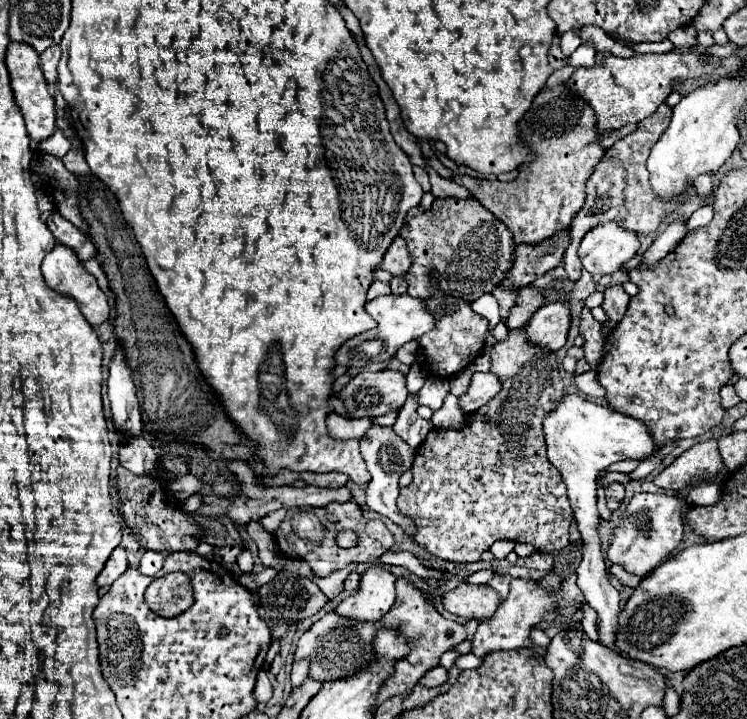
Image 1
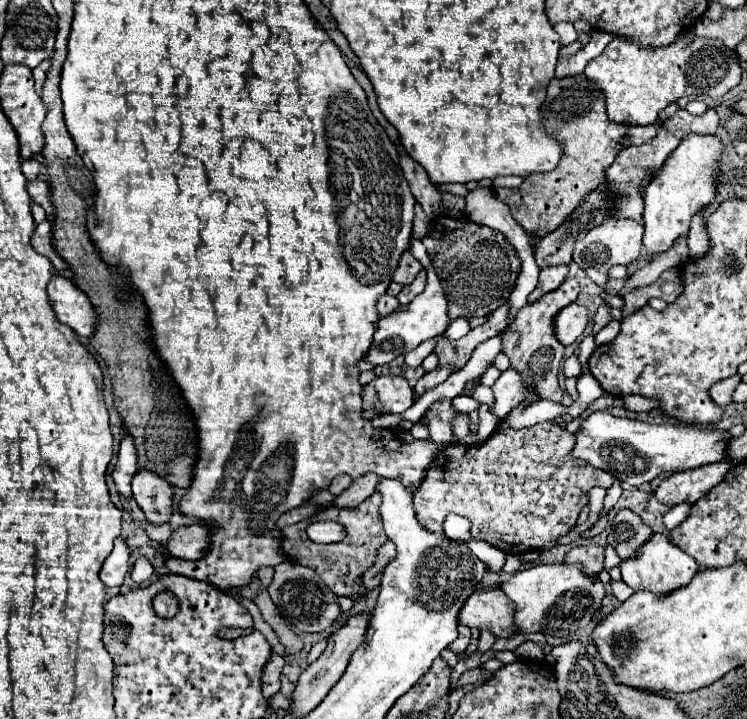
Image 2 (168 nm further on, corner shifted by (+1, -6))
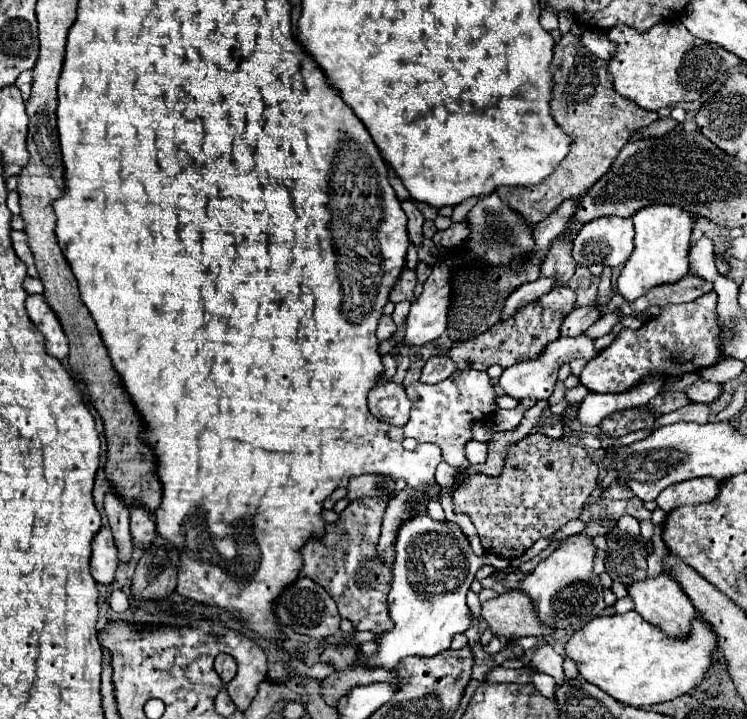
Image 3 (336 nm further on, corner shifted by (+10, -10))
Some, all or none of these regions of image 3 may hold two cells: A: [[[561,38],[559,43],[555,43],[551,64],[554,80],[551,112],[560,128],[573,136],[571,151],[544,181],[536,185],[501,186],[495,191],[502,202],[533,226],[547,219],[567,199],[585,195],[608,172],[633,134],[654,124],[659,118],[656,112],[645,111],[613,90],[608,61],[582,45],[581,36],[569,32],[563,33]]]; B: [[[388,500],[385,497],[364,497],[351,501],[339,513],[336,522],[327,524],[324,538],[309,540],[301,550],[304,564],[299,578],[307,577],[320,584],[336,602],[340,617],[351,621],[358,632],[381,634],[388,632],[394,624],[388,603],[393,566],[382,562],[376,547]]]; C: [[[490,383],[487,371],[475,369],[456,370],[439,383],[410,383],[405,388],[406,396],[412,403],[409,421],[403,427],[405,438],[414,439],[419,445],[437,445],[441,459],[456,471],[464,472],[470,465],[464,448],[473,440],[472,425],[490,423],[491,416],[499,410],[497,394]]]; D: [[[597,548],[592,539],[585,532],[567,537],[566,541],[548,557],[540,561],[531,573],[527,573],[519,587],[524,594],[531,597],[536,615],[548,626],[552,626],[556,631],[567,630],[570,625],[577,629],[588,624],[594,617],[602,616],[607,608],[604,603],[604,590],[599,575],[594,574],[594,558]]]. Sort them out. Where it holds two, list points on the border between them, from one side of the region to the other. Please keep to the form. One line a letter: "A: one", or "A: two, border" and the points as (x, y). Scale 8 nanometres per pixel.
A: one
B: one
C: one
D: one

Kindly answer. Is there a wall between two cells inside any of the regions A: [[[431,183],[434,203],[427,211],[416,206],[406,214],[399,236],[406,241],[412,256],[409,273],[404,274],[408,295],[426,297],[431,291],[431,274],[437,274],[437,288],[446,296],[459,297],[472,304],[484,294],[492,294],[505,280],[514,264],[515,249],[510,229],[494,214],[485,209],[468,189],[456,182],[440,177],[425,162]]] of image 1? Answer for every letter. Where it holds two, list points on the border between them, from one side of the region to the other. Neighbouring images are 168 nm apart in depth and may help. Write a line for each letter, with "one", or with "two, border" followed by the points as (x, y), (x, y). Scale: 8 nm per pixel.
A: two, border (472, 196), (468, 198), (453, 196), (435, 198)

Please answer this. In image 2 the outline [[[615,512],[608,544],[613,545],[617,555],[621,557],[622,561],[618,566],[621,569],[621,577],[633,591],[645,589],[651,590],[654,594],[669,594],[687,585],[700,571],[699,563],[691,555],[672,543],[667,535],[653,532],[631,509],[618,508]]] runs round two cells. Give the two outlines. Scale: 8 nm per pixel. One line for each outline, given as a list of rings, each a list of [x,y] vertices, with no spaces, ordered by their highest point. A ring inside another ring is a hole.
[[[618,508],[615,512],[608,544],[615,547],[621,560],[629,559],[637,554],[638,548],[651,537],[653,531],[631,509]]]
[[[663,533],[651,534],[651,537],[638,548],[637,554],[629,559],[622,559],[619,564],[623,581],[633,591],[651,590],[654,594],[669,594],[679,587],[692,581],[695,574],[700,571],[700,565],[691,557],[671,542],[670,537]]]

